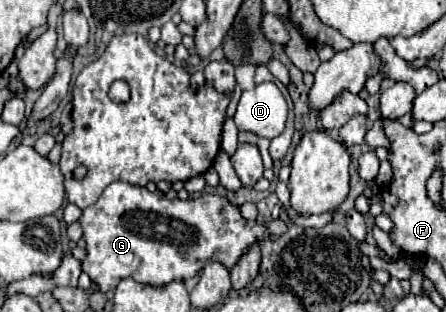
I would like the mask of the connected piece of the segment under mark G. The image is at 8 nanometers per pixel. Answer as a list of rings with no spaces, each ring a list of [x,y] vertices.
[[[112,182],[96,204],[82,210],[78,222],[86,240],[82,272],[90,276],[100,292],[114,290],[122,278],[134,278],[140,284],[152,286],[186,280],[214,260],[232,268],[252,242],[280,236],[286,230],[282,220],[274,220],[268,226],[244,220],[236,206],[216,194],[186,202],[178,198],[168,200],[162,192],[152,194],[126,182]]]

